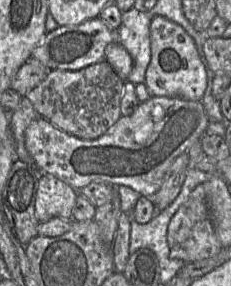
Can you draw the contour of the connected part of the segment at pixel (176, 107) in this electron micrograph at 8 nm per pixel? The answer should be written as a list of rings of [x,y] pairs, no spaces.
[[[151,97],[140,103],[131,115],[121,116],[105,134],[94,140],[70,135],[39,116],[25,130],[25,148],[44,174],[57,177],[76,191],[96,182],[114,187],[125,185],[142,196],[153,197],[174,160],[200,141],[208,124],[201,101]]]

